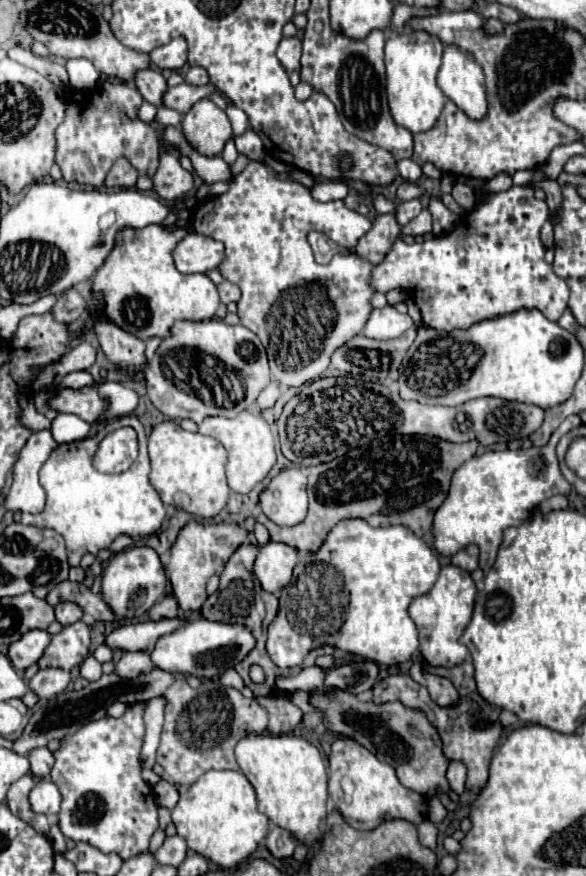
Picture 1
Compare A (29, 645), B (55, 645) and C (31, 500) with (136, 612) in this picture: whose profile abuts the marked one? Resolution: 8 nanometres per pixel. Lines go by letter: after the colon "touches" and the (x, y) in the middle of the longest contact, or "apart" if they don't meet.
A: apart
B: apart
C: apart

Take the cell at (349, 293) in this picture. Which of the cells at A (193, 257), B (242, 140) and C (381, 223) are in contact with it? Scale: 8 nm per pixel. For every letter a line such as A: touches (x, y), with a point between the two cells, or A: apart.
A: touches (213, 238)
B: touches (258, 159)
C: touches (358, 242)

